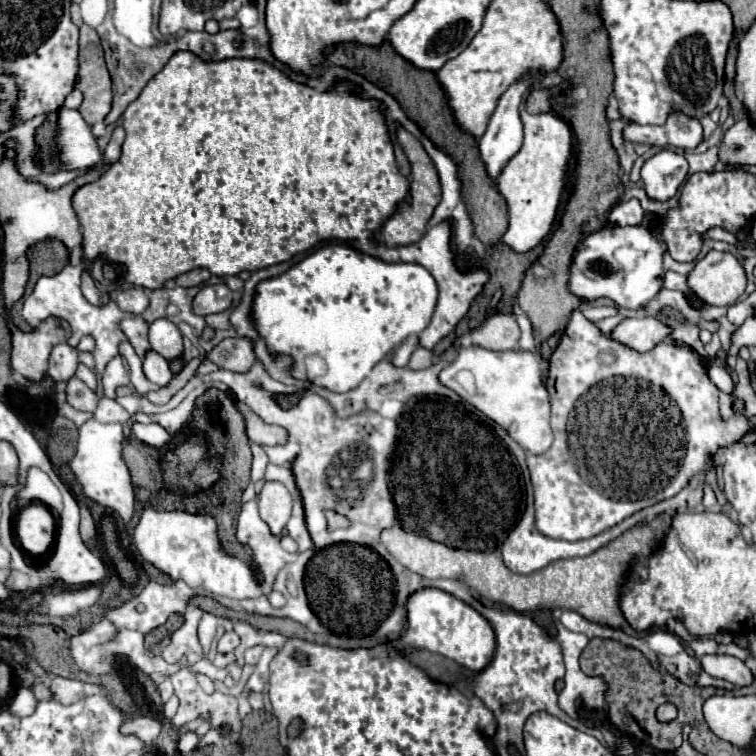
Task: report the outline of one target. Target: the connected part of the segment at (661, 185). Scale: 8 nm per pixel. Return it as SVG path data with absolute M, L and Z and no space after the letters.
M661 150L651 156L641 168L641 180L647 196L657 202L665 202L675 196L679 186L689 174L689 164L683 154L673 150Z

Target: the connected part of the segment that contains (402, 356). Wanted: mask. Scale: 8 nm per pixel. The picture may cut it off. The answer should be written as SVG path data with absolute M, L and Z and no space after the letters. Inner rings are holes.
M409 336L409 338L393 352L393 358L391 358L393 366L407 366L407 362L409 362L409 358L411 358L411 352L413 352L417 346L419 346L419 340L417 340L415 336Z

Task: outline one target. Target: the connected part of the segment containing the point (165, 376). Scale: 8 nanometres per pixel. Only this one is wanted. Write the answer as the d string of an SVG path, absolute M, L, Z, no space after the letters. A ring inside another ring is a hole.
M147 352L147 356L145 356L145 362L143 362L143 372L145 372L145 376L151 380L151 382L155 382L157 386L167 386L169 382L171 382L171 378L173 378L173 372L171 372L171 368L169 368L169 362L161 356L161 354L157 354L157 352Z

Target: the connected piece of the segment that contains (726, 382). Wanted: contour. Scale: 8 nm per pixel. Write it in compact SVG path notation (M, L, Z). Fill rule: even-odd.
M709 366L709 378L711 378L711 382L721 390L721 392L733 392L735 390L735 384L733 384L733 380L731 380L731 374L725 370L725 368L721 368L721 366Z

